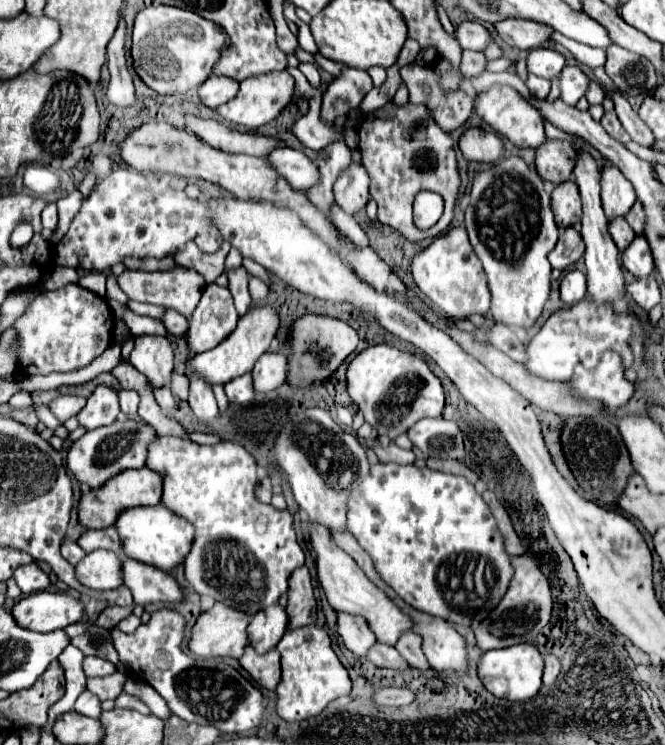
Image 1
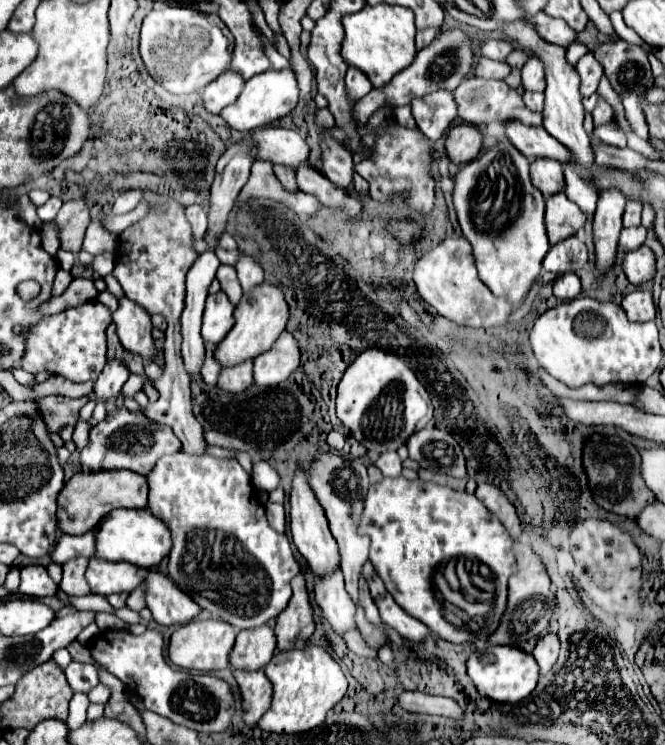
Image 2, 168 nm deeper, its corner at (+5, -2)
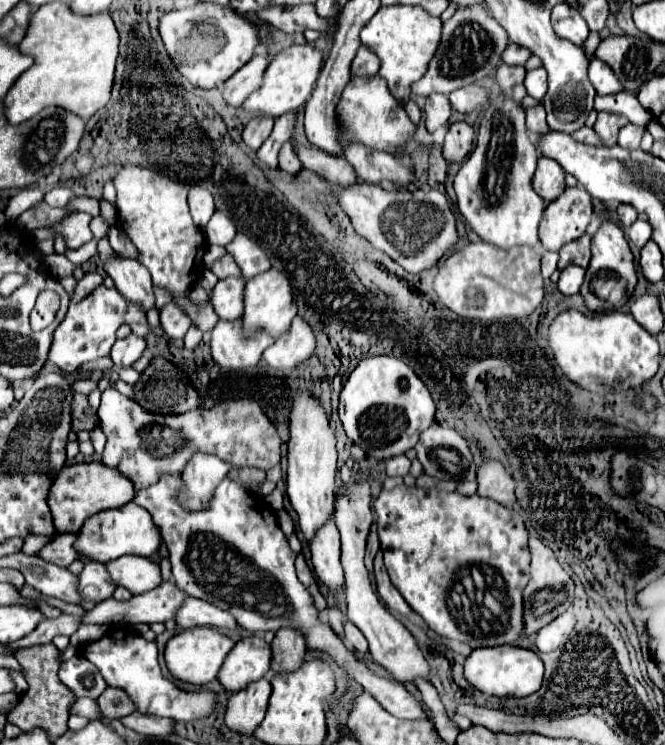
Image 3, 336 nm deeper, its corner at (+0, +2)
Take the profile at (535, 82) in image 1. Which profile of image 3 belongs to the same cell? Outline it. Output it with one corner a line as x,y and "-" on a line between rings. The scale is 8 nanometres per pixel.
536,105
536,107
526,107
526,127
532,133
548,133
548,125
546,125
546,111
544,105

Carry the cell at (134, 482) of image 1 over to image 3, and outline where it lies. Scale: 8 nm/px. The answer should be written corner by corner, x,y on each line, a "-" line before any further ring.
78,463
72,467
64,467
56,475
50,493
50,509
56,521
56,529
60,533
78,533
88,517
106,509
122,507
130,503
134,495
136,495
134,483
128,477
124,477
120,471
106,467
102,463

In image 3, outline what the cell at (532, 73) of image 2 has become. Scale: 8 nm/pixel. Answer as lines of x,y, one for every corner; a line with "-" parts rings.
542,67
528,71
524,85
528,89
528,95
532,95
534,99
542,99
546,95
546,71

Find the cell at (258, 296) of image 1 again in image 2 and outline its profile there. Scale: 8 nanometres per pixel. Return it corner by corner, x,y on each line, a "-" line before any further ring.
245,253
239,255
239,259
235,263
235,269
237,269
237,275
239,275
243,291
249,291
253,285
257,285
257,283
263,281
263,269
261,269
261,265
253,257
249,257

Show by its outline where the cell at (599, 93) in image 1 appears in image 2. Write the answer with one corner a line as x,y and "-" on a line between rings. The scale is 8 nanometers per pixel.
599,97
599,103
597,103
595,111
593,111
593,123
595,123
595,127
599,127
599,125
611,123
611,121
613,121
613,109
605,99

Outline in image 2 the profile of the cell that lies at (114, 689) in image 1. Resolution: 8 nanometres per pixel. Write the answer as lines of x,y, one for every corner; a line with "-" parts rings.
99,683
97,687
93,687
91,691
89,691
89,701
91,703
107,703
109,701
109,697
111,697
111,691
109,691
109,687
105,687
103,683

